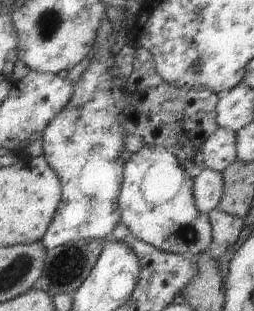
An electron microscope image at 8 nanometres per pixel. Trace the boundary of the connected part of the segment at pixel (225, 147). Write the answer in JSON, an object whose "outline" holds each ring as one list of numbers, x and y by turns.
{"outline":[[219,128,205,143,204,156,209,168,224,172,238,160,237,134,227,128]]}

